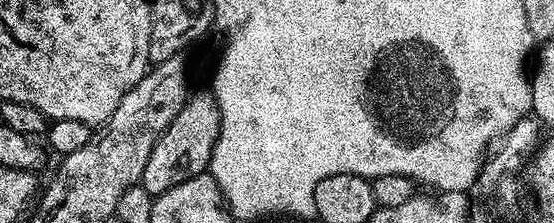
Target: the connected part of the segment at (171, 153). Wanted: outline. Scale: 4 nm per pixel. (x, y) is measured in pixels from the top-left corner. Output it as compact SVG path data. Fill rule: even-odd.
M214 91L188 95L186 106L179 111L177 118L173 118L161 138L157 138L153 154L149 154L149 162L145 165L141 181L143 188L151 196L157 197L165 194L165 190L173 190L173 186L181 186L181 182L189 178L204 175L208 171L218 137L219 107Z

